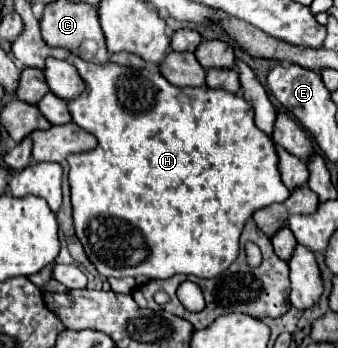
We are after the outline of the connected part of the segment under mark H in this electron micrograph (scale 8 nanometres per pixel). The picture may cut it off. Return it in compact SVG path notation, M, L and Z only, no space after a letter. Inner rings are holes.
M74 60L80 76L86 82L86 92L70 100L70 114L74 122L86 132L98 138L98 146L90 152L68 156L70 164L70 190L72 190L72 208L74 208L74 228L76 236L84 244L84 250L96 270L106 278L124 278L124 276L146 276L146 278L170 278L174 274L194 274L198 278L216 278L222 274L240 252L240 234L244 224L254 216L256 210L270 206L274 202L286 202L290 198L290 190L284 186L278 172L278 152L276 144L268 134L262 134L258 126L254 126L254 110L246 104L242 96L234 96L226 90L212 90L208 86L202 88L176 88L172 86L158 70L132 70L118 64L108 62L106 66L96 66L92 62Z

